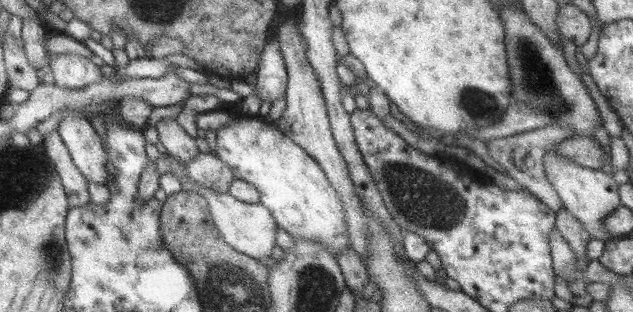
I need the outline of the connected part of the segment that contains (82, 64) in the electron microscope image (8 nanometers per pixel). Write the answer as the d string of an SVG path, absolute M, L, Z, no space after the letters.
M50 55L48 70L55 77L55 84L62 89L84 89L102 81L101 67L81 55Z

